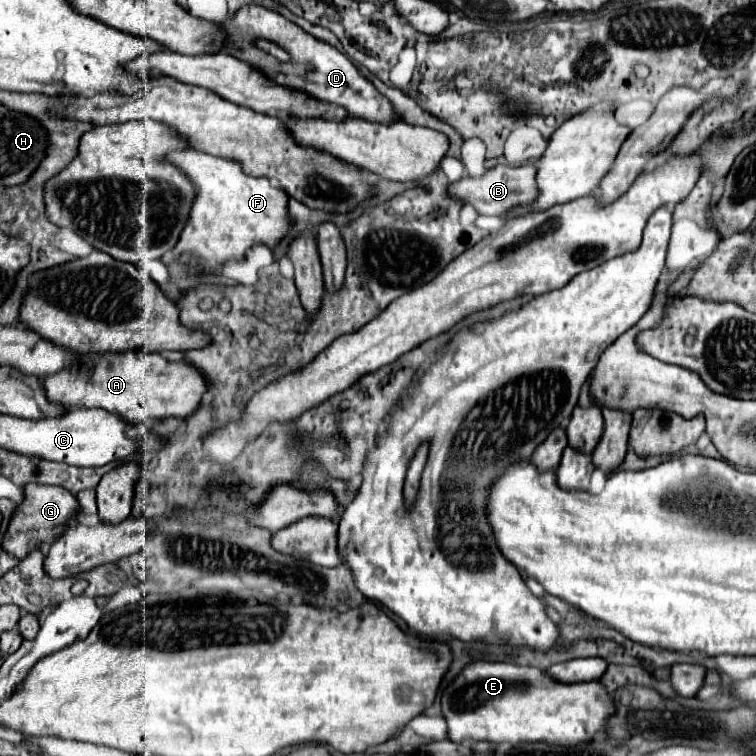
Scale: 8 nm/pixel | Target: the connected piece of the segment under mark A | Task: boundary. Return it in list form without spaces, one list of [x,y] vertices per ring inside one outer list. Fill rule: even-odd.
[[[122,352],[122,354],[90,354],[86,356],[86,364],[92,364],[90,370],[66,370],[56,376],[48,376],[44,380],[44,388],[48,392],[48,400],[58,400],[68,408],[104,408],[112,414],[122,416],[126,422],[146,422],[148,418],[188,418],[194,414],[194,408],[200,408],[204,394],[208,392],[204,374],[186,360],[168,362],[160,354],[144,354],[144,352]]]

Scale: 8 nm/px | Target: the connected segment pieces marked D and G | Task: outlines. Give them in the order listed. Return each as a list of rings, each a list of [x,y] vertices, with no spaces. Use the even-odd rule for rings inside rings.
[[[244,6],[222,26],[228,32],[228,42],[224,46],[224,52],[228,52],[234,58],[256,64],[274,82],[278,82],[282,86],[290,86],[290,88],[296,86],[296,90],[304,90],[318,100],[336,102],[336,104],[344,106],[352,116],[360,116],[366,120],[378,120],[380,124],[382,122],[390,124],[392,120],[398,120],[398,114],[396,114],[392,102],[386,96],[382,96],[374,88],[374,84],[368,78],[364,78],[358,72],[358,68],[342,52],[338,52],[334,46],[306,34],[300,26],[292,24],[284,16],[280,16],[272,10],[266,10],[262,6]],[[256,38],[264,38],[264,40],[280,44],[294,60],[288,64],[276,62],[270,54],[266,54],[254,46]]]
[[[28,484],[26,490],[26,500],[18,506],[8,532],[4,534],[4,550],[10,552],[12,556],[16,556],[18,560],[26,558],[32,550],[36,548],[46,548],[52,542],[56,542],[56,538],[60,538],[64,534],[64,530],[70,526],[72,518],[78,516],[78,500],[76,496],[72,496],[68,490],[64,490],[62,486],[40,486],[40,484]],[[28,530],[36,530],[38,532],[38,544],[30,544],[28,542]]]

